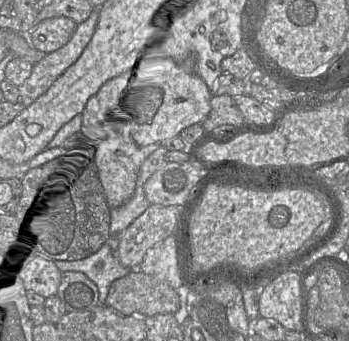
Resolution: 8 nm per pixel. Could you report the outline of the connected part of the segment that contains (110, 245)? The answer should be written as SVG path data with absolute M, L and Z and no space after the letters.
M109 236L101 249L95 254L77 261L54 261L58 270L82 272L98 288L98 303L105 305L111 284L127 274L132 269L122 265L117 258L117 248L120 237Z

